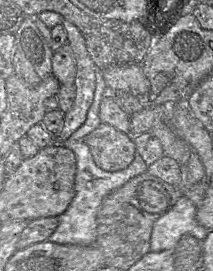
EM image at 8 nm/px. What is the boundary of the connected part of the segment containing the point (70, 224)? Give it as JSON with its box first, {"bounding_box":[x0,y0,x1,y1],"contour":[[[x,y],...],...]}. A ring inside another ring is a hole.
{"bounding_box":[48,69,148,246],"contour":[[[97,69],[94,98],[88,110],[86,121],[67,140],[62,142],[62,144],[71,149],[76,156],[77,172],[75,178],[75,192],[68,208],[58,216],[58,226],[48,238],[50,242],[82,246],[95,245],[97,236],[97,212],[102,199],[111,191],[123,186],[130,179],[147,172],[148,165],[138,153],[136,153],[134,160],[126,169],[117,172],[104,171],[99,168],[93,160],[90,148],[85,142],[85,138],[101,124],[99,118],[100,103],[103,97],[109,92],[102,76],[102,70]]]}

